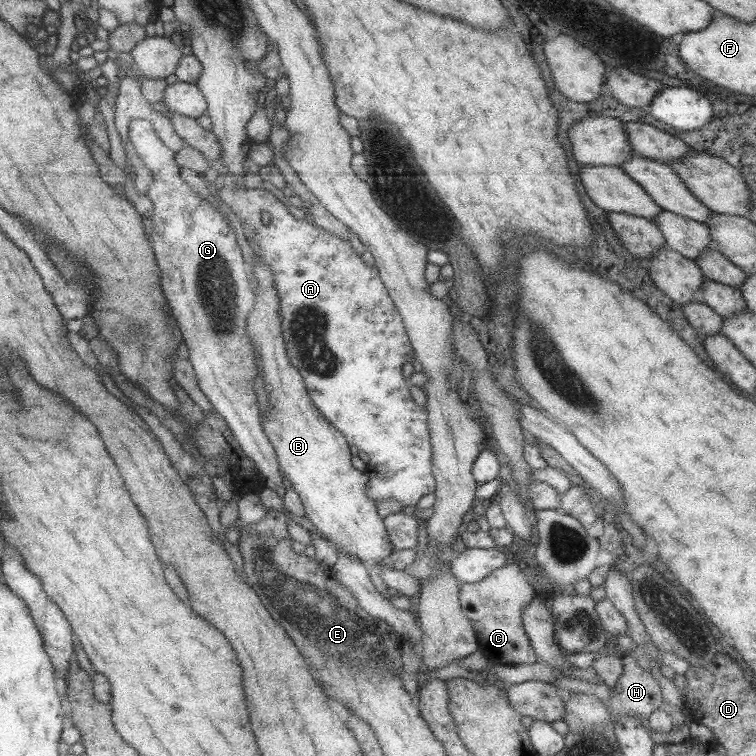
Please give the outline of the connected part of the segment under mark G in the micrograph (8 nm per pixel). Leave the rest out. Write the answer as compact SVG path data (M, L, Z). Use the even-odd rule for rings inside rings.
M131 119L128 124L128 139L138 154L139 160L145 165L145 170L149 170L153 178L152 184L145 192L153 208L150 216L153 231L149 240L159 269L163 296L171 310L171 317L175 319L173 324L177 333L187 349L185 359L193 367L199 390L212 404L214 411L224 418L242 453L255 463L258 473L264 478L265 486L282 498L285 486L281 483L282 476L279 473L278 460L263 432L260 410L252 388L256 377L256 366L252 348L247 342L245 321L253 307L254 292L247 282L247 268L241 259L239 246L235 242L235 233L211 203L201 199L187 183L181 180L174 152L163 145L163 141L157 137L149 121Z

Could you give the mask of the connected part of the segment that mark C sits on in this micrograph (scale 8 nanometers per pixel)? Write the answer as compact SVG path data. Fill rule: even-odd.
M510 559L475 583L459 583L458 601L465 618L471 621L478 649L488 661L501 665L531 664L537 660L529 637L522 627L521 609L536 597L536 587L527 571Z

